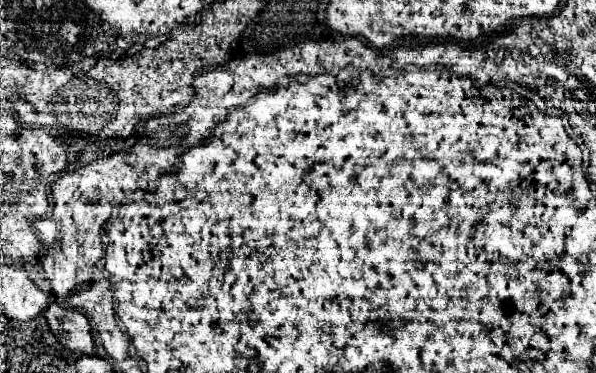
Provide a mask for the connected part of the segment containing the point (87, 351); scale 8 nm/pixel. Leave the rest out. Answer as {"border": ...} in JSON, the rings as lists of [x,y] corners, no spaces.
{"border":[[[51,303],[45,311],[45,319],[49,323],[51,333],[71,351],[83,355],[95,355],[95,343],[91,339],[91,327],[85,315],[79,311],[69,311]]]}

